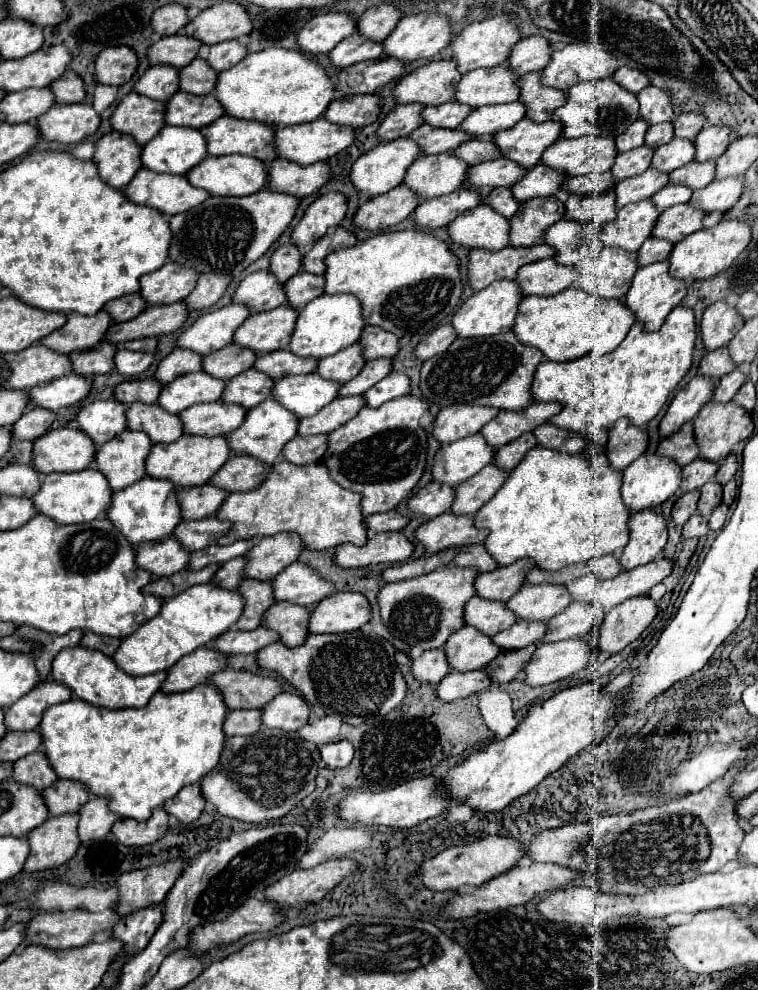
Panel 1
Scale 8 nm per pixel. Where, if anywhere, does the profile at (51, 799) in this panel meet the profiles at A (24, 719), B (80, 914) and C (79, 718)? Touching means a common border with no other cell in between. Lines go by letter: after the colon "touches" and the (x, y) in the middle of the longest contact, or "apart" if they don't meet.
A: apart
B: apart
C: touches (76, 781)

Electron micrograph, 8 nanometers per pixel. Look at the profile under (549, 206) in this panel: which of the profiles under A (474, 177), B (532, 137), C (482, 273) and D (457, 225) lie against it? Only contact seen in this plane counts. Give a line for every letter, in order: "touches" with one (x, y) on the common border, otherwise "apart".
A: apart
B: apart
C: touches (523, 246)
D: touches (508, 232)

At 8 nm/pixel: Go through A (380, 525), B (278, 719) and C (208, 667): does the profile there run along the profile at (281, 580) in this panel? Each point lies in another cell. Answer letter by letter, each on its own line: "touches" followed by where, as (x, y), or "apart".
A: apart
B: apart
C: apart

